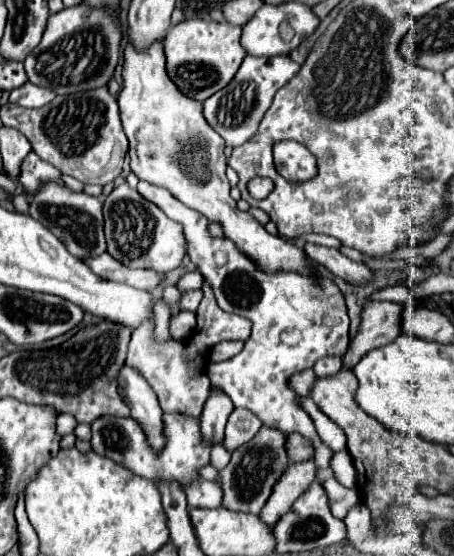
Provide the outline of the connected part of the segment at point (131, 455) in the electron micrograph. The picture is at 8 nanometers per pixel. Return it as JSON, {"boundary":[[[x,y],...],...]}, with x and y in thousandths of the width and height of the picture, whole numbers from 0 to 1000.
{"boundary":[[[357,743],[357,757],[366,800],[352,811],[344,811],[326,797],[326,782],[300,754],[225,746],[203,761],[203,811],[211,811],[216,818],[233,818],[264,836],[278,836],[300,854],[339,869],[388,865],[396,876],[432,869],[441,862],[441,844],[463,836],[463,811],[471,804],[454,797],[445,786],[441,750],[410,743]]]}

